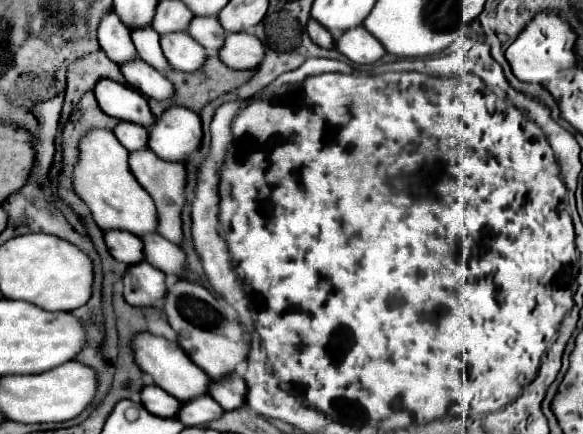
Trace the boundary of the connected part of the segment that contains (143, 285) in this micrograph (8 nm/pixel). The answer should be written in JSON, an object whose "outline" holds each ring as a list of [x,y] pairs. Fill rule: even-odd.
{"outline":[[[145,260],[141,264],[129,266],[123,274],[123,296],[131,306],[153,306],[155,300],[165,296],[165,274]]]}

